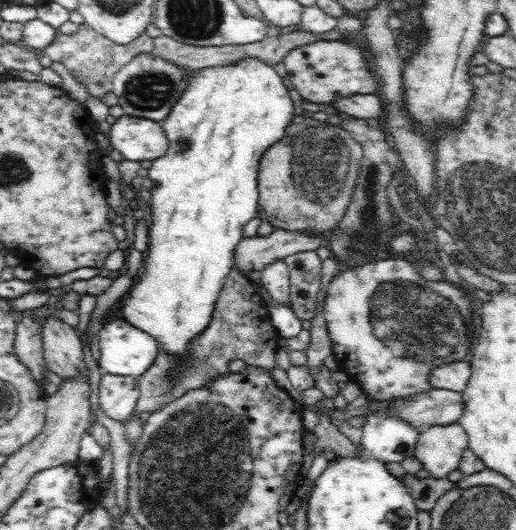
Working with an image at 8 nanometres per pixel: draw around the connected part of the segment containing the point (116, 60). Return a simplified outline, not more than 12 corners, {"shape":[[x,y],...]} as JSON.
{"shape":[[84,24],[41,52],[101,100],[117,72],[148,53],[145,33],[115,44]]}

